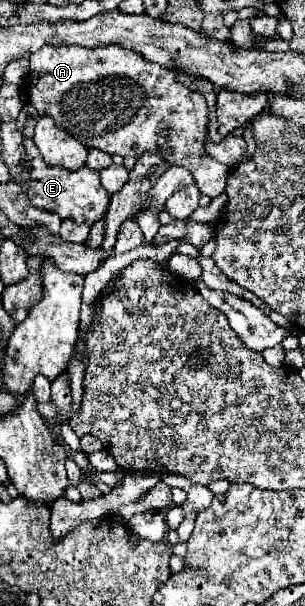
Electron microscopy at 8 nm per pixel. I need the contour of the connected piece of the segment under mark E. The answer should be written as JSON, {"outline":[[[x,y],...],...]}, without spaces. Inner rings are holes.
{"outline":[[[24,138],[24,146],[28,152],[28,160],[26,160],[26,168],[30,170],[30,188],[26,188],[24,182],[18,182],[20,186],[24,186],[24,190],[30,196],[30,204],[34,204],[36,208],[48,210],[48,212],[56,212],[62,220],[70,218],[76,224],[94,224],[98,220],[104,218],[104,214],[108,212],[108,204],[110,204],[110,192],[100,184],[100,174],[98,172],[90,172],[90,168],[80,168],[78,172],[68,172],[66,168],[50,168],[40,152],[36,152],[32,138]]]}

